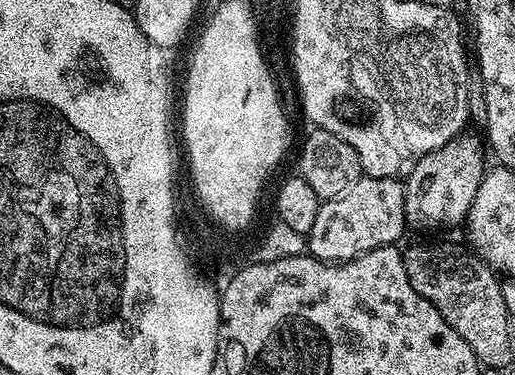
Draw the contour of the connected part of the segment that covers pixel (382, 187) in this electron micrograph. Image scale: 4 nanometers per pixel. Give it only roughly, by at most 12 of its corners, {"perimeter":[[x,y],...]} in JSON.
{"perimeter":[[357,179],[319,206],[308,251],[322,263],[397,244],[398,179]]}

